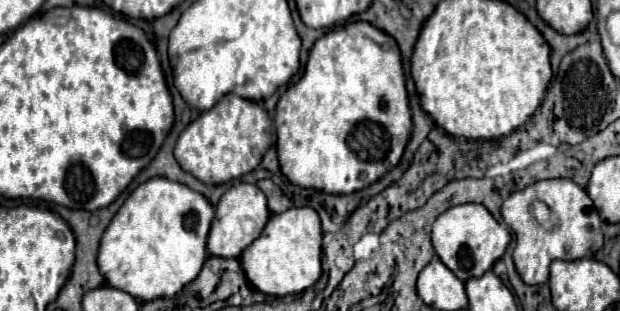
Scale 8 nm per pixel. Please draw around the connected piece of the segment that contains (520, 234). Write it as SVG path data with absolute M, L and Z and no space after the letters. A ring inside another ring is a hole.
M549 179L549 181L537 181L521 191L511 193L501 207L503 221L511 227L515 233L515 251L513 261L519 277L527 285L541 285L549 279L549 267L553 261L575 261L575 259L591 259L603 245L603 231L601 231L601 219L599 213L587 195L583 187L569 179ZM535 199L545 201L553 215L559 219L557 229L545 229L537 225L531 217L531 203Z

